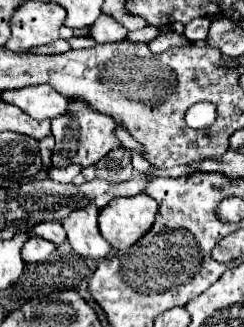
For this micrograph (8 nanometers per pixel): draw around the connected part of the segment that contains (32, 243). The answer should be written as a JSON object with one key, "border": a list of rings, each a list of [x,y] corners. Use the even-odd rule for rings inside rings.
{"border":[[[31,236],[31,238],[27,238],[25,246],[21,248],[21,256],[23,256],[25,264],[33,264],[33,262],[45,260],[53,250],[55,250],[55,246],[49,246],[49,242],[45,242],[43,238]]]}

